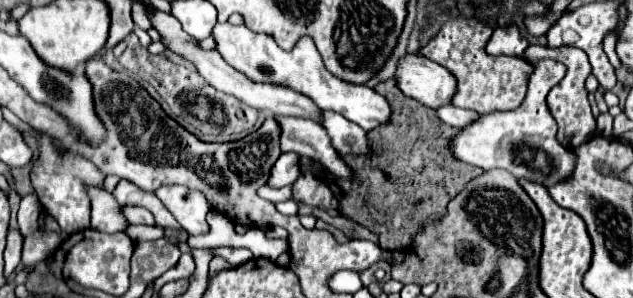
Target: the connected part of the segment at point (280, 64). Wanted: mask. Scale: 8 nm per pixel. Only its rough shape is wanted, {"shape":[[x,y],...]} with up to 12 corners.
{"shape":[[244,24],[212,30],[222,58],[254,82],[308,96],[372,130],[390,104],[340,80],[308,38],[286,52]]}

